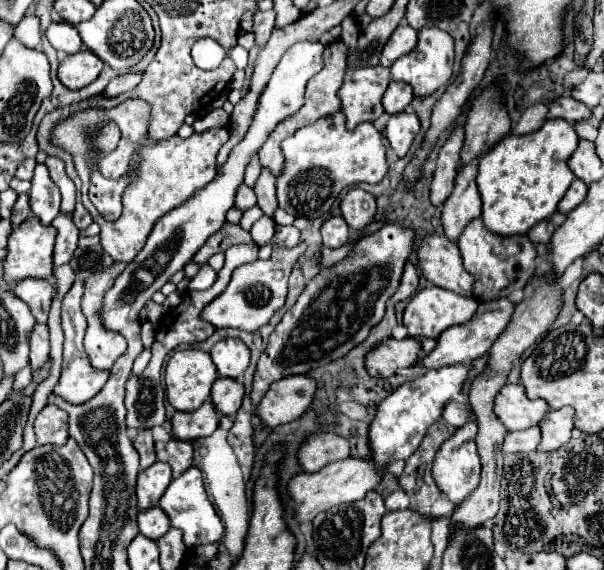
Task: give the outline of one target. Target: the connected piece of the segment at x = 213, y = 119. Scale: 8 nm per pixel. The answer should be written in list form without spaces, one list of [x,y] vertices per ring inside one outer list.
[[[215,109],[215,111],[209,111],[205,117],[197,119],[193,123],[193,129],[195,129],[195,133],[205,133],[213,127],[225,127],[227,123],[229,123],[229,115],[223,109]]]

